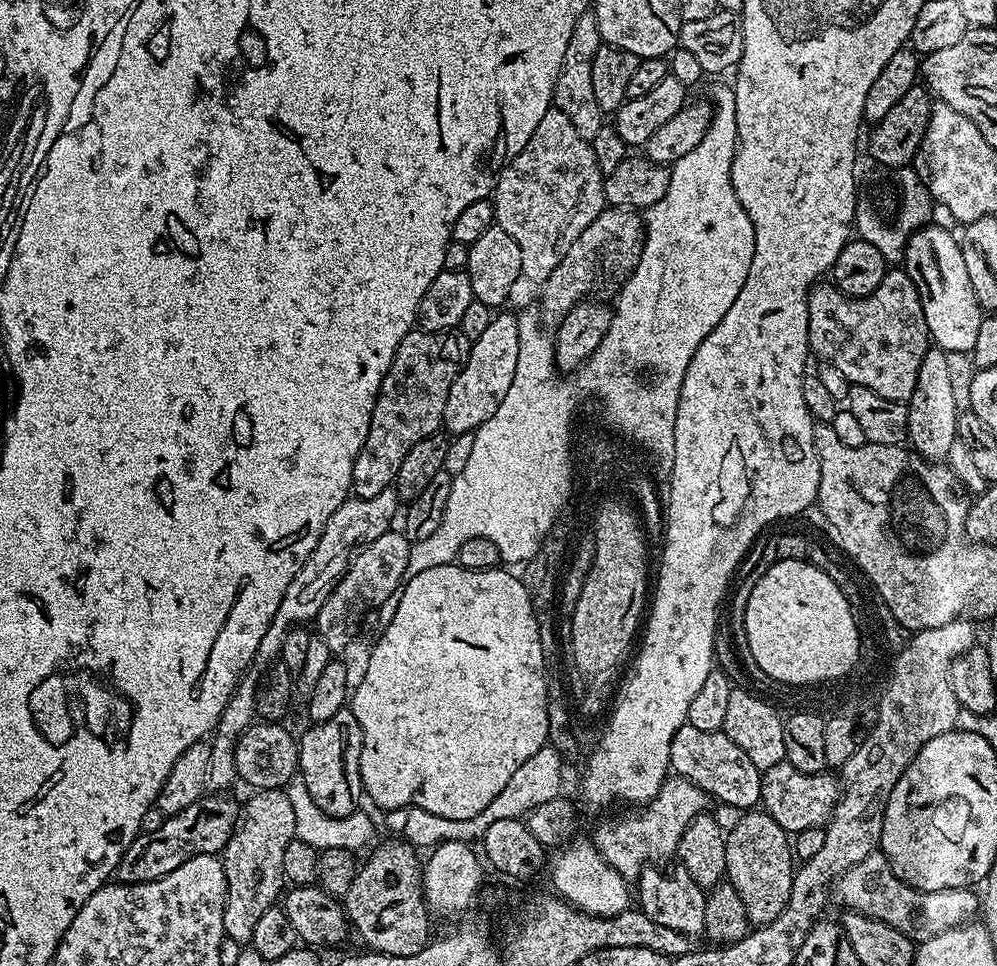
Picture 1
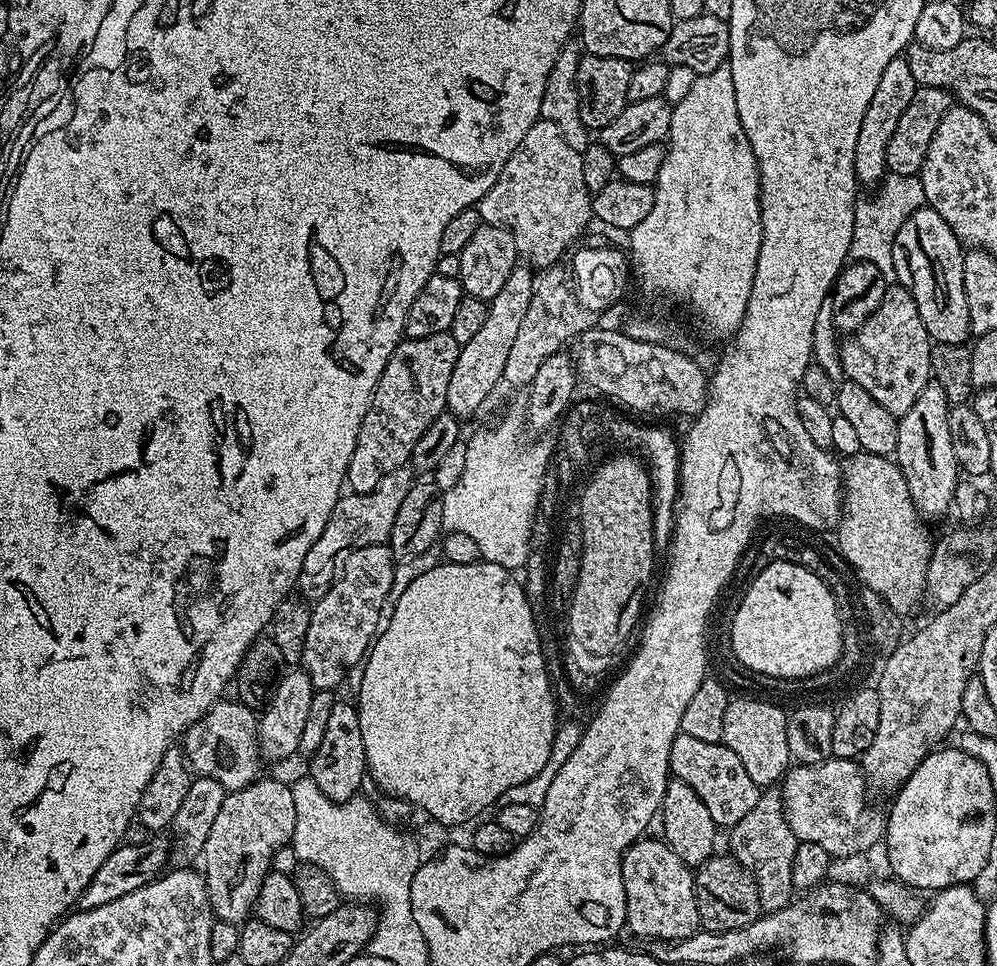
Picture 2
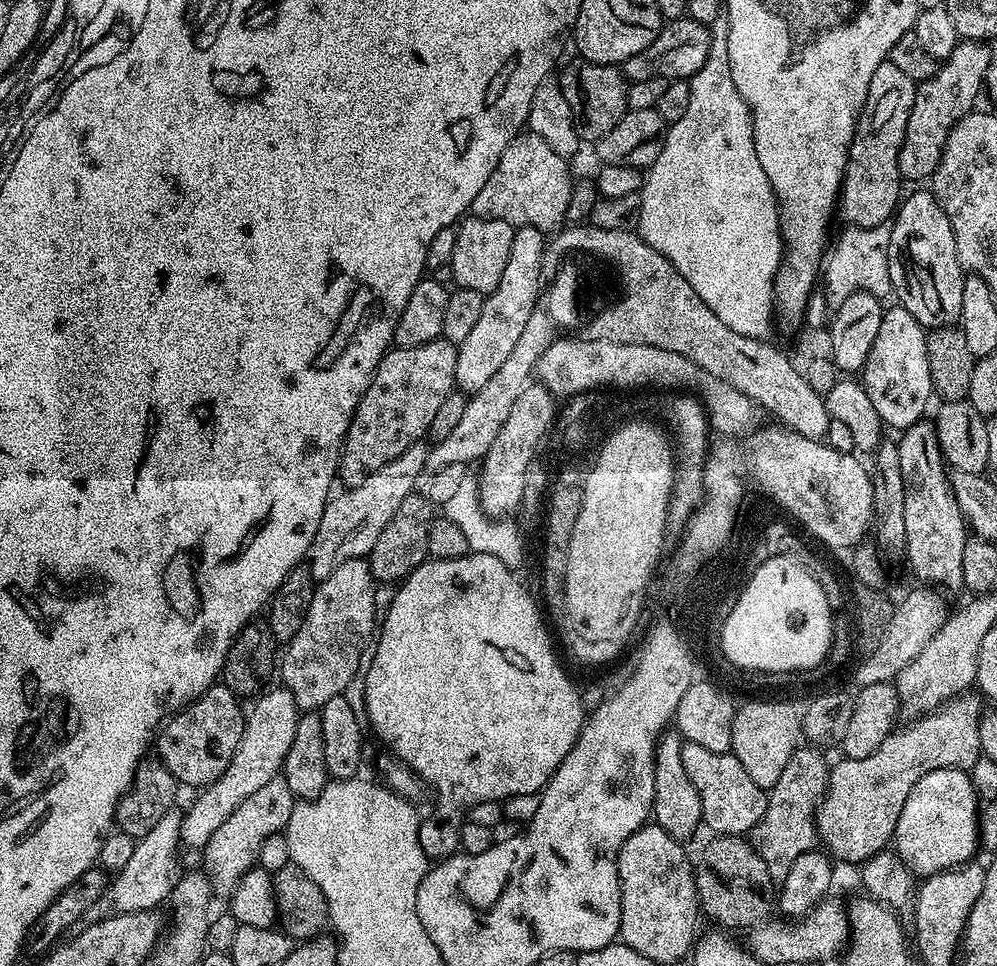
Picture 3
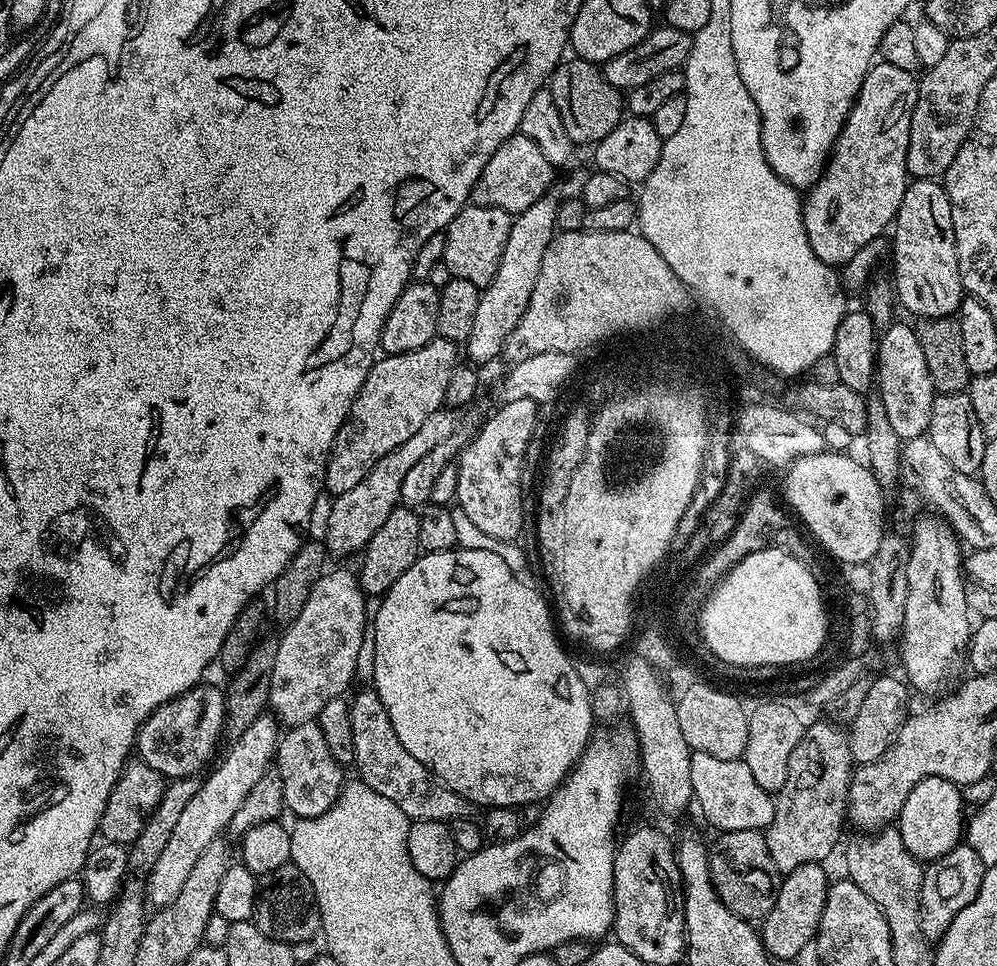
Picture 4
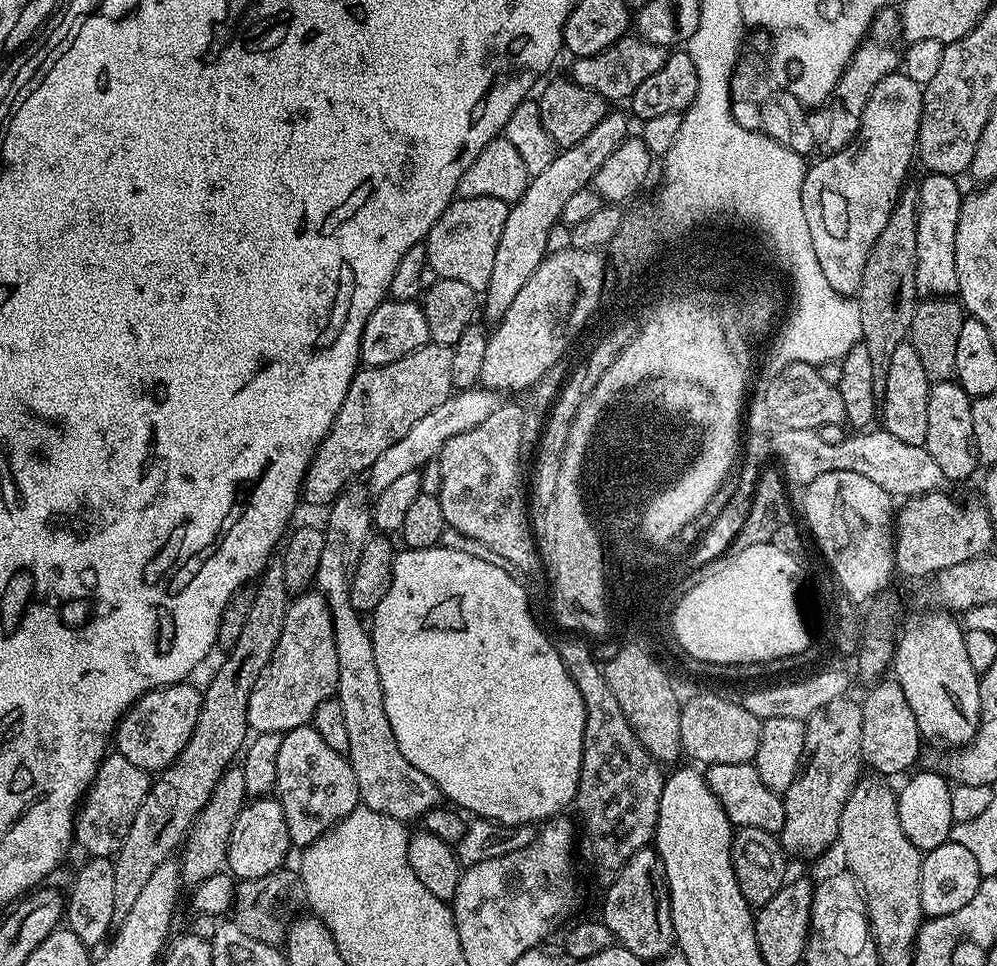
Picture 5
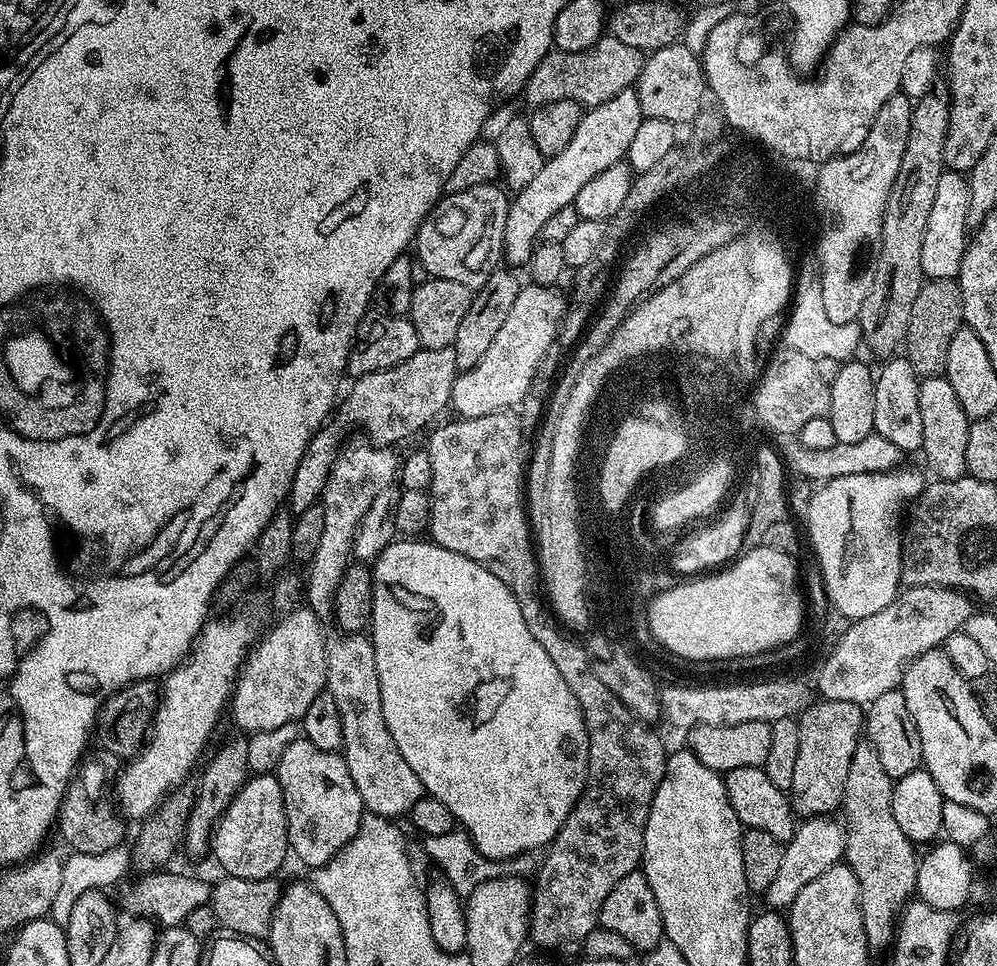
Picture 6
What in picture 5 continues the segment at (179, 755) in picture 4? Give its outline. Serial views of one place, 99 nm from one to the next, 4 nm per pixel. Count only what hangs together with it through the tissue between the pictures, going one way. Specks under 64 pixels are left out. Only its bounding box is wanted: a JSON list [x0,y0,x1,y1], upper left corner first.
[114,682,204,774]

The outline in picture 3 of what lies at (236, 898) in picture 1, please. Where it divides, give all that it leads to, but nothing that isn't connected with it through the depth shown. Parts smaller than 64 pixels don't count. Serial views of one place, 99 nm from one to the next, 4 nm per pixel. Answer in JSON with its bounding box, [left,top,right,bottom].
[202,775,297,897]

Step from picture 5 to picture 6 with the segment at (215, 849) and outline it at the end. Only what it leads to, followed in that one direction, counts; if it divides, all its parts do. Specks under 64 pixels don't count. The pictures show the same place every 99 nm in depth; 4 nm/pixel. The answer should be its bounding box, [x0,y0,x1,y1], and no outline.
[182,734,250,856]

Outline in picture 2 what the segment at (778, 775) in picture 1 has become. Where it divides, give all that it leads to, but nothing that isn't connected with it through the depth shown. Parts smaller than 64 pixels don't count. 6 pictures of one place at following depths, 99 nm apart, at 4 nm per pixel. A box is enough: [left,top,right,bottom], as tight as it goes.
[779,758,886,857]

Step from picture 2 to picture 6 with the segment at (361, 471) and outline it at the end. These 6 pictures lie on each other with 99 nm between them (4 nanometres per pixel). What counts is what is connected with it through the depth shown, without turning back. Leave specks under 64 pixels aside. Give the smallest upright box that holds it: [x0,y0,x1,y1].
[287,347,457,514]

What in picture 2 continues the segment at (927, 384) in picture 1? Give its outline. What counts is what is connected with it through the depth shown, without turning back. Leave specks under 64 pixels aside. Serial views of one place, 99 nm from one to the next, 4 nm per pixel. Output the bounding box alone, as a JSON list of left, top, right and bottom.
[894,382,962,518]

